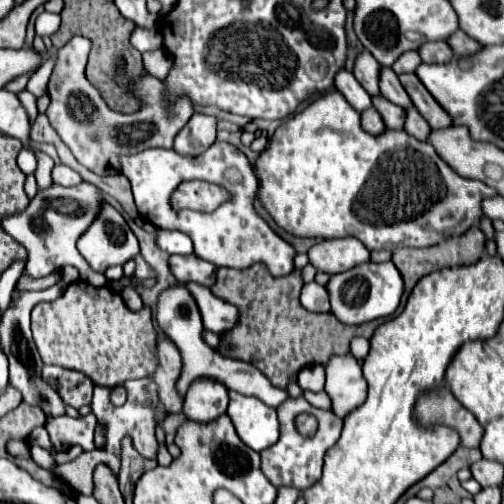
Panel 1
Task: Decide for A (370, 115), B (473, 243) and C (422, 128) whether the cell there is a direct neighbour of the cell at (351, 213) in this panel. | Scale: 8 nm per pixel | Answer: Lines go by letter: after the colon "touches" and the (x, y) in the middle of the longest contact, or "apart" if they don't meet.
A: touches (367, 131)
B: touches (435, 244)
C: touches (414, 137)

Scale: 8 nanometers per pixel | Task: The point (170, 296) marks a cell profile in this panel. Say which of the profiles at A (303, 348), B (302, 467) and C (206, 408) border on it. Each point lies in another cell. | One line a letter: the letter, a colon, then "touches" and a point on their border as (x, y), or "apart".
A: touches (253, 366)
B: touches (283, 403)
C: touches (206, 378)

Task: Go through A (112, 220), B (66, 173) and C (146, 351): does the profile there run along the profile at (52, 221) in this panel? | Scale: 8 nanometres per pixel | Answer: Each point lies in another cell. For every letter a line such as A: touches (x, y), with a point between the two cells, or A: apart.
A: touches (82, 235)
B: touches (68, 186)
C: touches (92, 284)

